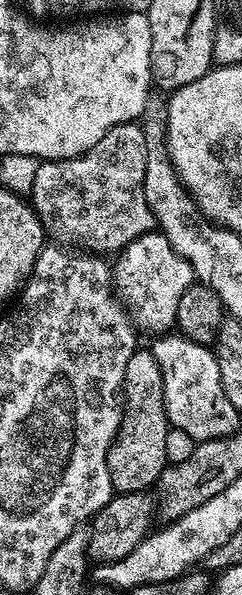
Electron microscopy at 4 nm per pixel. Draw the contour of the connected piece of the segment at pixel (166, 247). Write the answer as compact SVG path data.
M161 233L137 237L137 241L118 252L116 259L119 260L113 263L113 291L132 324L140 332L148 331L151 337L170 332L175 327L177 301L181 301L181 293L196 282L189 261L176 253Z

